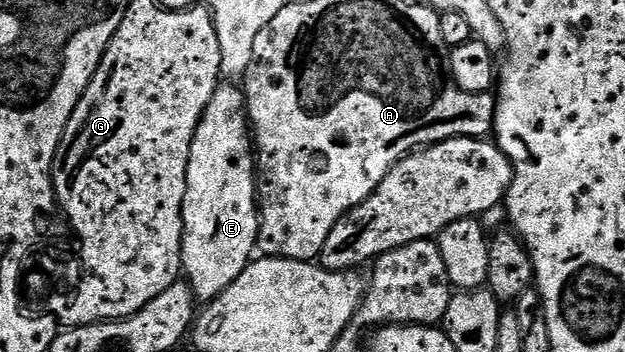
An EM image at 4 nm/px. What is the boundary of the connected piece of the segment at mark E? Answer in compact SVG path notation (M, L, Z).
M234 83L219 84L218 90L212 95L208 107L204 107L204 115L196 127L196 135L192 139L190 158L188 159L188 171L186 172L186 190L184 191L184 203L182 204L182 273L188 282L191 291L199 302L209 303L221 295L234 280L245 271L256 253L258 243L258 222L260 214L256 204L256 153L252 148L252 130L246 111L246 94Z

